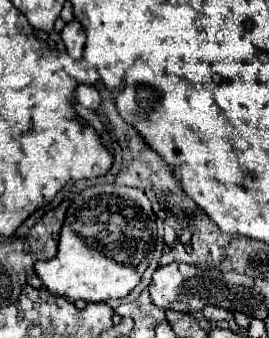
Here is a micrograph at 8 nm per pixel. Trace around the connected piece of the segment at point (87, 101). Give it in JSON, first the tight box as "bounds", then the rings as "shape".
{"bounds":[75,84,101,110],"shape":[[[79,84],[79,86],[77,86],[75,98],[77,98],[77,102],[79,102],[81,106],[91,108],[91,110],[97,110],[97,106],[99,106],[99,102],[101,102],[97,90],[95,90],[93,86],[85,86],[85,84]]]}

